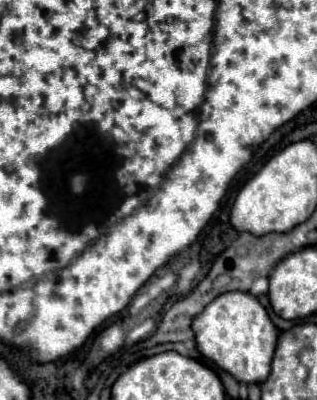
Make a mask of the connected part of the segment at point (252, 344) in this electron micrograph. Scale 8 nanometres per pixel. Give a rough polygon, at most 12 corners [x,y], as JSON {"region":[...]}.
{"region":[[252,294],[192,320],[200,354],[238,382],[270,374],[278,330]]}

